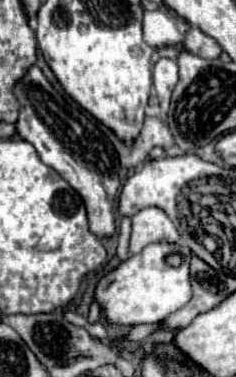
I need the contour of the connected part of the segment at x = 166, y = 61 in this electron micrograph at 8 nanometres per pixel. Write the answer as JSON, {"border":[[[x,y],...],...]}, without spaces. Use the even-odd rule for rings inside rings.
{"border":[[[160,58],[154,68],[152,68],[152,80],[154,80],[154,90],[160,100],[160,108],[166,114],[168,104],[170,104],[170,94],[172,88],[176,86],[178,72],[176,72],[176,62],[170,58]]]}

